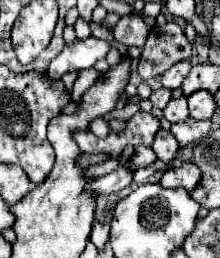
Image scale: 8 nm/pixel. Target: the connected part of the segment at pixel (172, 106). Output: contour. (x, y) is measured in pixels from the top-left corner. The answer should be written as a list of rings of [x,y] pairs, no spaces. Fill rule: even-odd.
[[[181,97],[181,99],[171,99],[167,103],[167,107],[163,109],[163,117],[169,121],[169,123],[181,123],[189,117],[189,111],[187,111],[187,99]]]

